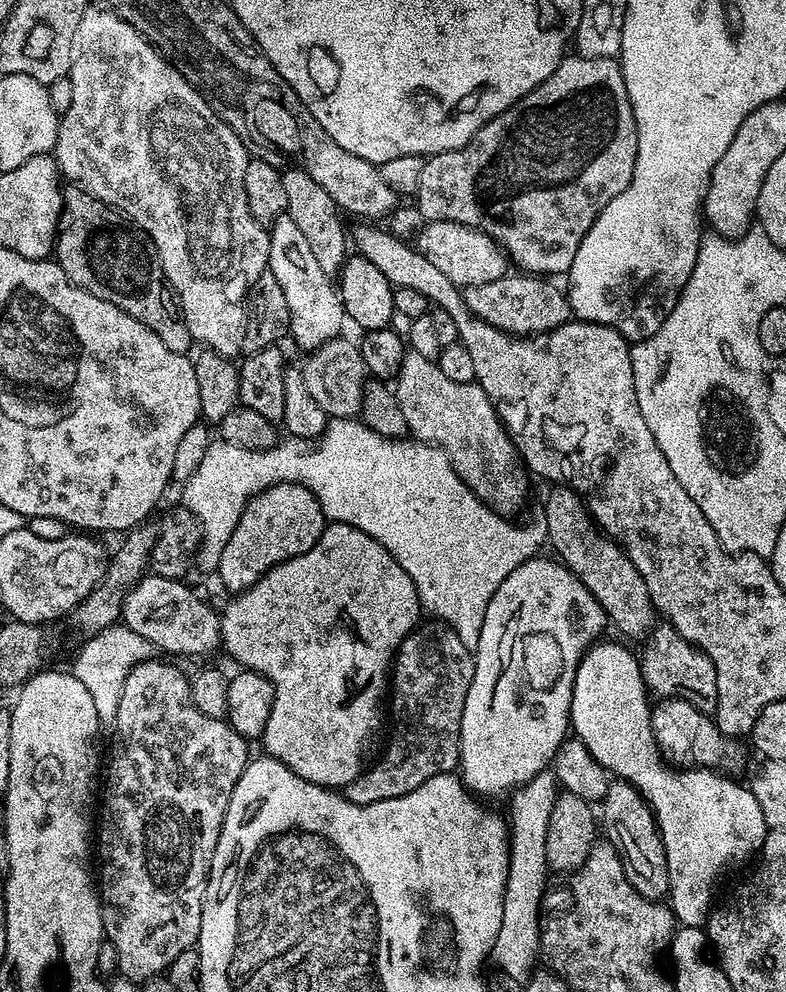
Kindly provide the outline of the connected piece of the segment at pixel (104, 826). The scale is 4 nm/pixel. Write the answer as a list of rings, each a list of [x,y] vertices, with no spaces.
[[[153,658],[150,660],[144,660],[138,666],[134,666],[128,674],[126,674],[126,680],[124,682],[124,689],[122,690],[120,697],[118,698],[118,710],[116,711],[116,718],[114,721],[114,727],[116,727],[116,741],[112,744],[112,757],[107,757],[106,771],[102,776],[102,784],[104,780],[104,801],[99,801],[98,804],[98,852],[100,848],[100,876],[98,872],[98,895],[100,897],[100,913],[104,919],[104,935],[107,943],[112,944],[120,951],[121,961],[132,963],[132,968],[136,972],[148,972],[152,967],[160,968],[160,970],[167,969],[170,962],[174,962],[174,958],[178,958],[178,954],[182,954],[182,950],[193,947],[199,941],[200,927],[202,926],[202,902],[204,901],[204,891],[208,885],[208,870],[212,867],[212,855],[214,850],[218,846],[218,834],[222,830],[222,822],[224,821],[224,815],[226,814],[226,806],[228,805],[228,799],[230,794],[234,790],[234,786],[238,782],[238,778],[242,776],[242,770],[248,765],[250,759],[249,741],[243,740],[239,734],[228,725],[227,719],[224,718],[210,718],[206,714],[202,714],[202,710],[198,710],[198,706],[194,706],[192,701],[192,686],[189,677],[183,676],[178,669],[172,664],[167,664],[164,660],[159,658]]]

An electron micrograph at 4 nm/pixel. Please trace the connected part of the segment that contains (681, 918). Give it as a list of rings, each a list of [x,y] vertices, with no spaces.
[[[601,642],[593,643],[592,647],[584,653],[584,657],[580,660],[580,665],[576,671],[574,678],[574,690],[572,691],[572,701],[570,702],[570,714],[568,715],[570,721],[571,731],[574,733],[575,739],[581,740],[586,746],[586,750],[590,750],[590,754],[594,759],[604,768],[605,772],[611,774],[613,777],[621,780],[627,780],[647,802],[648,807],[651,808],[653,816],[656,817],[656,826],[660,830],[660,837],[662,838],[662,846],[666,854],[666,866],[668,867],[668,895],[666,897],[667,903],[670,905],[672,915],[676,917],[677,921],[686,928],[704,928],[708,922],[708,914],[714,907],[712,901],[712,891],[716,888],[716,883],[720,880],[720,875],[723,874],[727,868],[732,868],[735,864],[744,864],[748,859],[755,857],[760,851],[760,847],[764,844],[764,838],[768,835],[770,829],[766,826],[766,822],[762,818],[762,809],[758,806],[758,798],[754,798],[751,787],[740,784],[735,784],[728,776],[719,776],[719,771],[711,768],[686,768],[681,770],[679,767],[667,763],[663,756],[660,755],[660,747],[656,744],[656,734],[652,731],[652,708],[650,701],[650,693],[648,686],[644,682],[644,676],[640,672],[640,661],[637,653],[632,653],[630,649],[623,643],[620,644],[600,644]]]

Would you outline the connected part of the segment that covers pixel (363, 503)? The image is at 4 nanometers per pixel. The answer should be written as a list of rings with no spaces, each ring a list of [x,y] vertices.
[[[332,418],[315,443],[288,438],[274,448],[250,450],[242,446],[214,442],[202,457],[202,463],[188,480],[183,481],[184,504],[200,523],[200,547],[194,553],[194,564],[204,572],[215,573],[220,566],[220,555],[238,526],[238,518],[246,510],[249,500],[275,484],[301,484],[308,488],[318,502],[325,521],[354,526],[374,538],[410,574],[420,595],[425,613],[433,612],[437,621],[446,623],[462,638],[462,646],[475,649],[478,634],[482,634],[482,618],[486,606],[494,598],[494,590],[522,562],[533,559],[546,540],[543,527],[531,532],[519,528],[498,512],[493,512],[483,500],[465,486],[454,470],[448,456],[435,444],[415,438],[392,440],[367,428],[356,418]]]

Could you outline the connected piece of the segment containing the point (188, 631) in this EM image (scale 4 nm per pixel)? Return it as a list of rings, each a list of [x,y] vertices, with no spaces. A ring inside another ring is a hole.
[[[145,574],[130,591],[124,594],[120,620],[124,627],[142,634],[153,649],[174,652],[178,656],[208,656],[220,643],[220,618],[211,612],[190,589],[183,579],[171,580]]]

